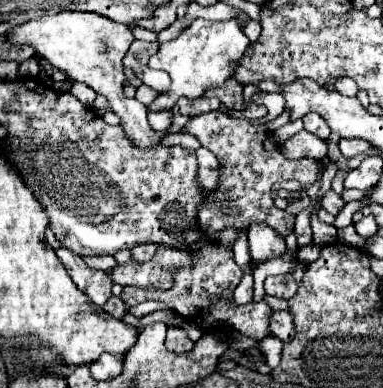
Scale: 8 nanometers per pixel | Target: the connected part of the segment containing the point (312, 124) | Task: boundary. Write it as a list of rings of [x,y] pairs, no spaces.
[[[307,114],[307,116],[303,116],[303,124],[305,124],[305,130],[307,132],[311,132],[311,134],[315,134],[317,138],[321,138],[321,140],[325,140],[325,138],[329,138],[329,134],[331,134],[331,130],[329,130],[329,126],[327,126],[327,122],[319,116],[319,114]]]

